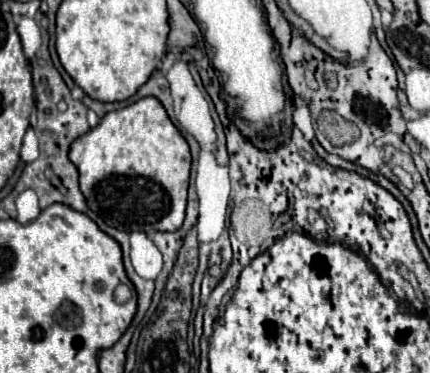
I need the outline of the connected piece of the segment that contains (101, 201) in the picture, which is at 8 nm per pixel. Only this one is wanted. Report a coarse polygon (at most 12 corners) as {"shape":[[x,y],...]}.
{"shape":[[156,97],[70,145],[120,231],[182,227],[190,147]]}

